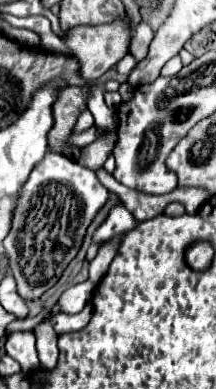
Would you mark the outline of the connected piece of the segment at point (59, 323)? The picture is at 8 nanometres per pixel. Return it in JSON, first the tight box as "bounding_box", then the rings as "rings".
{"bounding_box":[44,304,93,332],"rings":[[[87,304],[81,312],[77,314],[69,315],[63,312],[59,312],[55,315],[48,314],[44,320],[49,319],[52,323],[55,332],[75,332],[75,330],[81,330],[83,326],[87,326],[87,322],[91,320],[91,314],[93,314],[93,306]]]}

